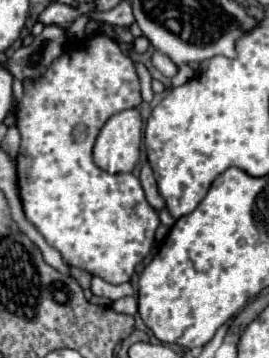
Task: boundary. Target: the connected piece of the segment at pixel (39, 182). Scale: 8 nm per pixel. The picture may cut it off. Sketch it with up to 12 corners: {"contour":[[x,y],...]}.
{"contour":[[114,39],[24,81],[24,217],[66,265],[130,281],[160,219],[92,161],[138,107]]}

